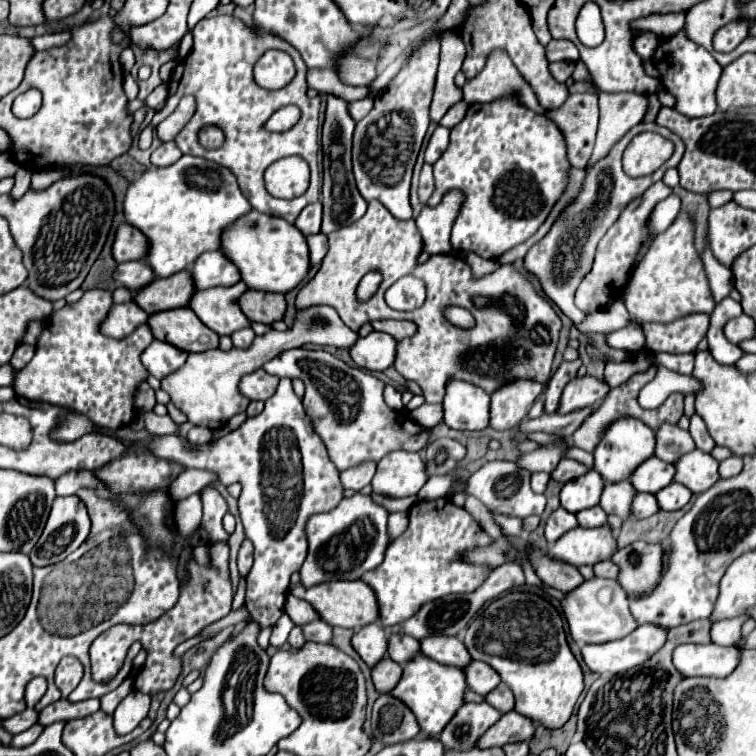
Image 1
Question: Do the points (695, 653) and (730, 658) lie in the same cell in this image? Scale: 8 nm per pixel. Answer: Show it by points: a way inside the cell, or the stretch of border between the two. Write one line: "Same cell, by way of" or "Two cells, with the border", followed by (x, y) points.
Same cell, by way of (713, 663)

